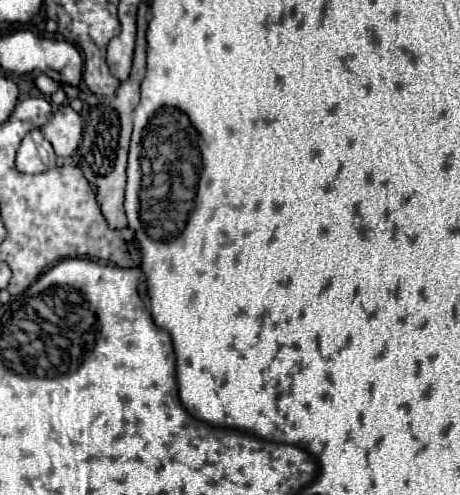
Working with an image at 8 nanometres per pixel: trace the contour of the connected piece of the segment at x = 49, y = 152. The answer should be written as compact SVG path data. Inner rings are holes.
M38 128L24 136L16 154L16 168L24 174L42 174L56 168L56 154L52 144L42 136Z

